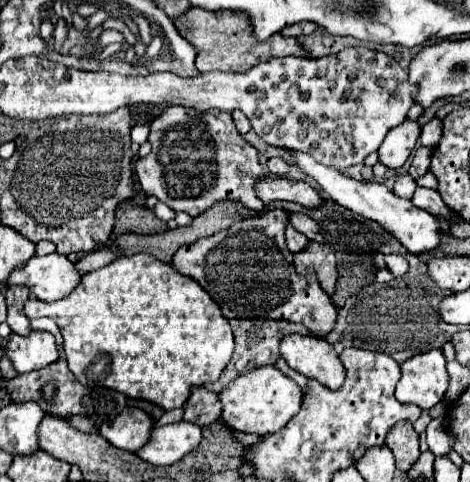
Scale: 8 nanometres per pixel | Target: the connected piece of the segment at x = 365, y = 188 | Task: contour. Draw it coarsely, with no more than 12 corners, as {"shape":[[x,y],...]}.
{"shape":[[305,153],[293,165],[339,205],[381,223],[417,255],[441,223],[383,183],[357,181]]}

